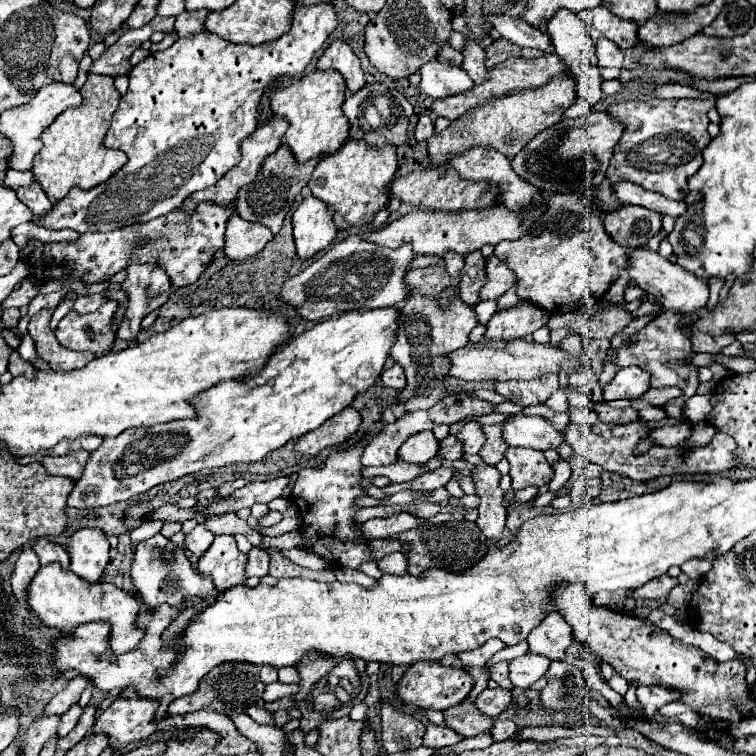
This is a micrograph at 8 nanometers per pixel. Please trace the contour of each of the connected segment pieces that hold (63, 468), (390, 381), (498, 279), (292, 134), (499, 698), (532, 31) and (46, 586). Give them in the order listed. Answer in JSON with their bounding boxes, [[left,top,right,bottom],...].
[[41,450,87,480],[381,364,407,390],[479,256,517,300],[271,70,349,162],[475,688,511,716],[487,14,551,50],[27,562,143,654]]

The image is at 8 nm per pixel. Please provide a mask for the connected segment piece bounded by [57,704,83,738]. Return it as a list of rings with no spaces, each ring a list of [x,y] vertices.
[[[71,706],[67,712],[63,712],[59,718],[61,718],[61,724],[59,724],[59,732],[57,732],[57,736],[61,738],[61,736],[65,736],[67,732],[71,732],[73,728],[75,728],[75,724],[77,724],[77,720],[79,720],[79,716],[81,716],[81,712],[83,712],[83,708],[81,706]]]

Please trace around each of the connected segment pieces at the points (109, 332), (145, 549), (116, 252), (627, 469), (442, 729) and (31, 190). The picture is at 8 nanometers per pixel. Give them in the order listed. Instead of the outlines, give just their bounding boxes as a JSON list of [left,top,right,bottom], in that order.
[[55,300,117,354],[131,534,217,644],[21,202,233,288],[565,422,735,482],[423,724,463,748],[17,182,51,216]]

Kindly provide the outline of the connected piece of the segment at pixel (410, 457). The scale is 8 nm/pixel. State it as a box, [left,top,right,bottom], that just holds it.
[397,432,439,464]

